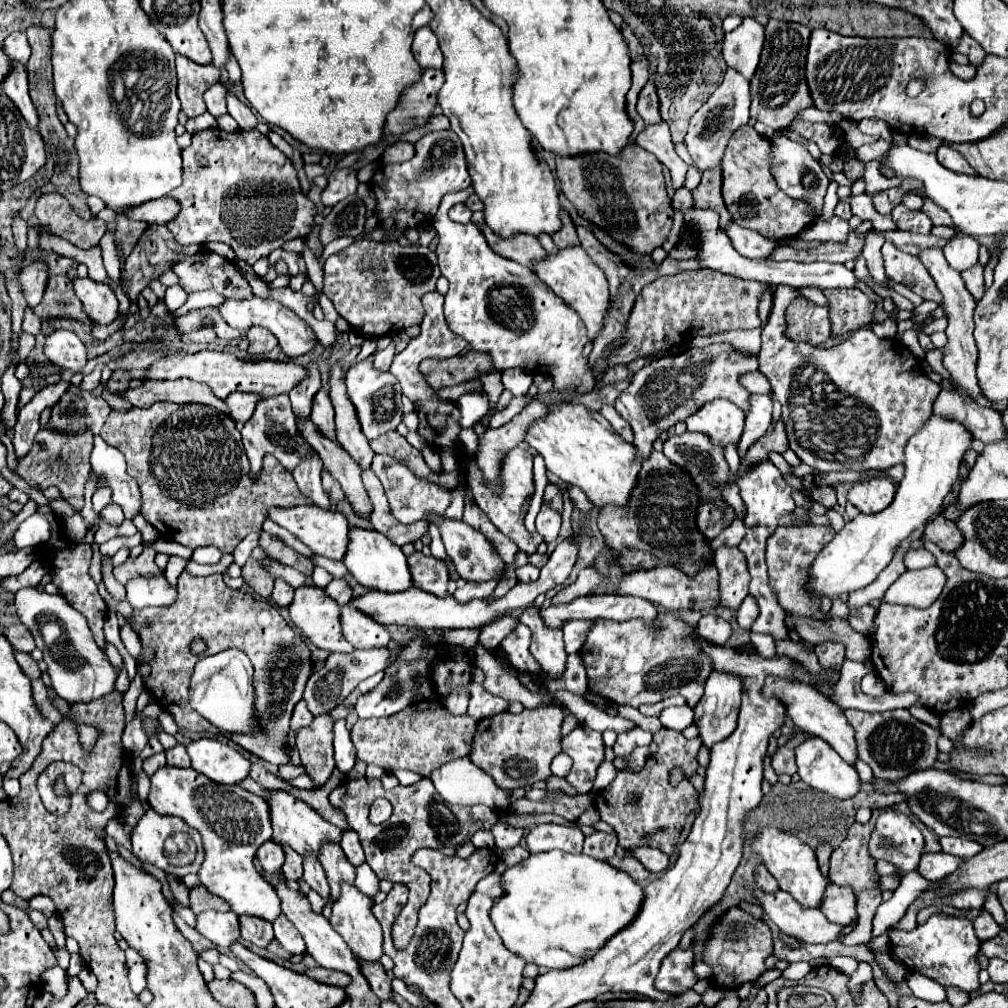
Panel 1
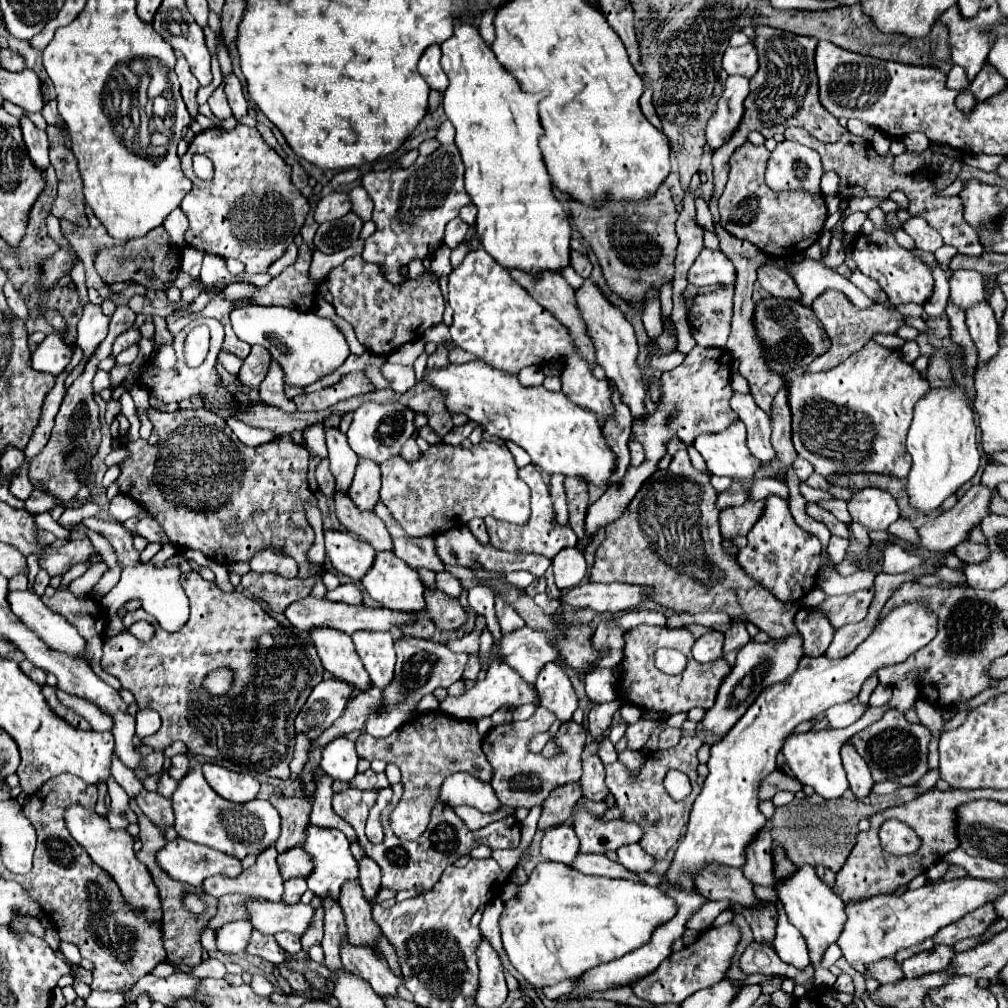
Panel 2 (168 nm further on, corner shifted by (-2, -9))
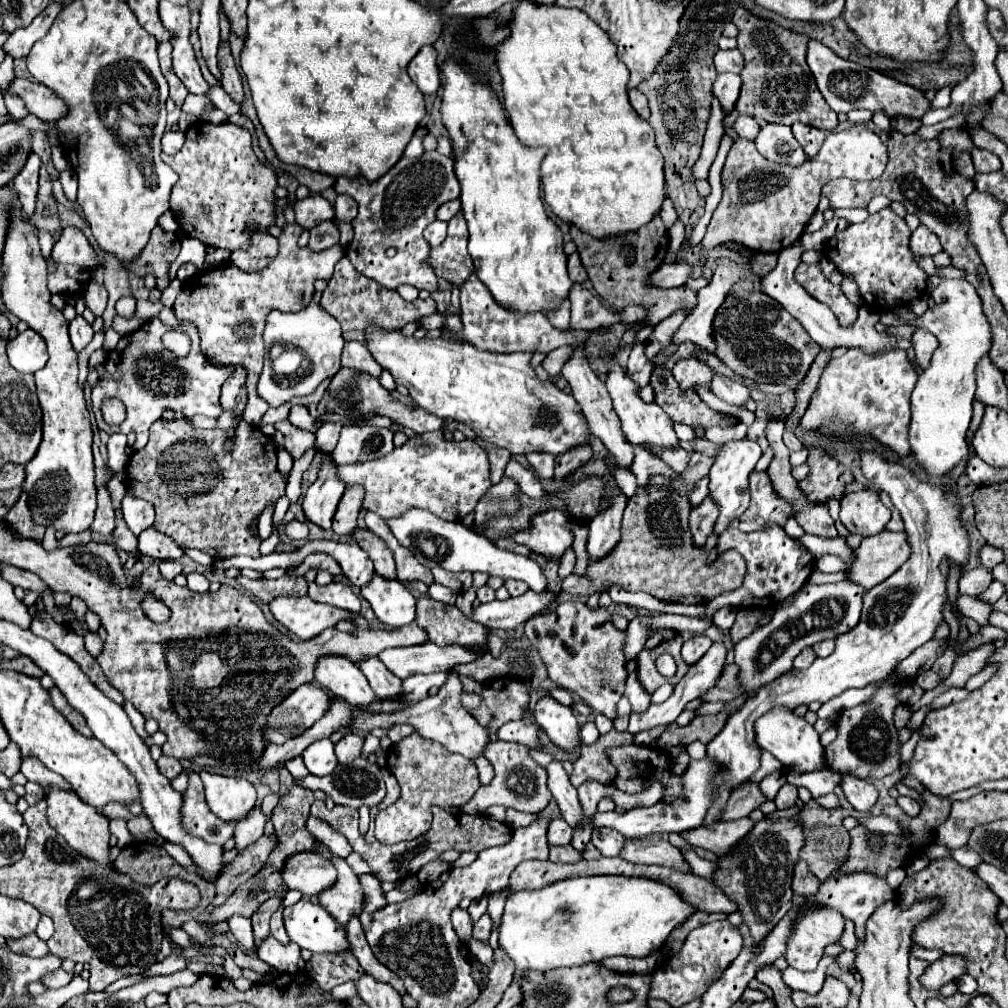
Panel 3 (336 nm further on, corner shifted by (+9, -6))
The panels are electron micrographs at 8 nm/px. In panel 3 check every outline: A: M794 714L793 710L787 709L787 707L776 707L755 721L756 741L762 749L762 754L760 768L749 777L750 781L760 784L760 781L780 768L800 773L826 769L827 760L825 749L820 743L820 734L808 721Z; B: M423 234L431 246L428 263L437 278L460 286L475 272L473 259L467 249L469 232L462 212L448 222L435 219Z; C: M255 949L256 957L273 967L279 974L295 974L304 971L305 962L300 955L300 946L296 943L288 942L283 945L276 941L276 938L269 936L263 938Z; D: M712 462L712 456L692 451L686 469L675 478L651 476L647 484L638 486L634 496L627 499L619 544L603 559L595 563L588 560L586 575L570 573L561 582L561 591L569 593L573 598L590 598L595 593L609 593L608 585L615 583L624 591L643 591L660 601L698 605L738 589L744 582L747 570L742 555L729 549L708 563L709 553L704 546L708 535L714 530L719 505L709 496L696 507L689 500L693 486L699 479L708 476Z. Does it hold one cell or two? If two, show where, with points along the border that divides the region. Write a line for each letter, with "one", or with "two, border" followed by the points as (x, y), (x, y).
A: two, border (762, 750), (767, 750), (783, 767)
B: two, border (447, 222), (446, 235), (443, 241), (431, 248)
C: one
D: two, border (693, 507), (688, 515), (688, 528), (691, 531), (693, 542), (703, 545)

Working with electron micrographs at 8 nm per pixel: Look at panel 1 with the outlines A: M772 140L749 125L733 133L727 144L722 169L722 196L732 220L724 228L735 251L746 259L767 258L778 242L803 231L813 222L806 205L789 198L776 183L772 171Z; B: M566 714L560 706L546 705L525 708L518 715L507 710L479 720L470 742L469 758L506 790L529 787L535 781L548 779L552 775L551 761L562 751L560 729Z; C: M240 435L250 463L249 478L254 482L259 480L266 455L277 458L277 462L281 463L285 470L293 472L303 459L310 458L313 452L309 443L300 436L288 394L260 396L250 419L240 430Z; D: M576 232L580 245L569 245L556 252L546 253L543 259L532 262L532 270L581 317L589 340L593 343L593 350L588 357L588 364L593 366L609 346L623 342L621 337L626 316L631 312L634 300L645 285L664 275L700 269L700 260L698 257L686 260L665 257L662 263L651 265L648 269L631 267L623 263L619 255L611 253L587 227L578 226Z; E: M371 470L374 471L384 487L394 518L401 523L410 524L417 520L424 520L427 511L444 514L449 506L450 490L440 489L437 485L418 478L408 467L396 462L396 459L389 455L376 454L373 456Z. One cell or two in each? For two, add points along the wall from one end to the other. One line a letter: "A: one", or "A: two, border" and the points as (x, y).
A: two, border (731, 220), (741, 226), (756, 230), (770, 240), (777, 242)
B: one
C: one
D: two, border (580, 245), (604, 274), (607, 283), (608, 306), (602, 326), (592, 341)
E: one

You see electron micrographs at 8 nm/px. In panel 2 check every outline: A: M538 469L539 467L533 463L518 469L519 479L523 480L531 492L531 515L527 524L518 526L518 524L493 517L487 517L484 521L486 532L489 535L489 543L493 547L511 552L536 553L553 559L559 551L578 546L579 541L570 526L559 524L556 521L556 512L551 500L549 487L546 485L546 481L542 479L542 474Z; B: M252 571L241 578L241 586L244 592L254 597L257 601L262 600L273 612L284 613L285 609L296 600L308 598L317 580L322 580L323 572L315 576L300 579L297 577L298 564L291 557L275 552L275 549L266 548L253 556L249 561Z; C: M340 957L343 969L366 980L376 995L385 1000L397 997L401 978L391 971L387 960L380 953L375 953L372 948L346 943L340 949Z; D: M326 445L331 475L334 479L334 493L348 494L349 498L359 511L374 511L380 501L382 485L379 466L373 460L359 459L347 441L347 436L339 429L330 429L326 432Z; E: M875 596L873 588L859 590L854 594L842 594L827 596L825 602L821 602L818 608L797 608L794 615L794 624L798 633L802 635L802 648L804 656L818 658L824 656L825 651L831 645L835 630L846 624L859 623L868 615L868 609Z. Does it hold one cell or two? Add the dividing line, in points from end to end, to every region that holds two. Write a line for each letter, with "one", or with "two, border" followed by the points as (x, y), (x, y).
A: one
B: two, border (252, 571), (281, 575), (284, 578), (296, 577)
C: one
D: two, border (360, 459), (356, 463), (348, 493)
E: two, border (817, 609), (827, 619), (835, 629)

